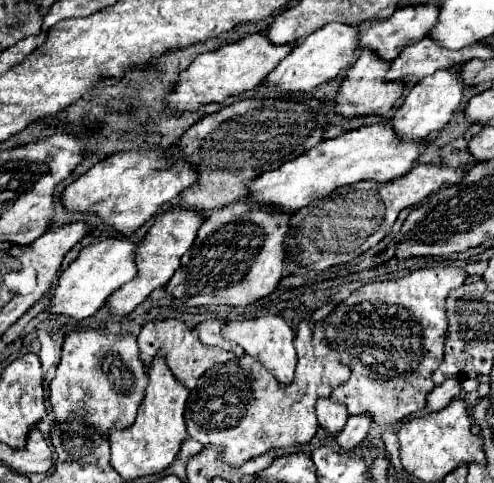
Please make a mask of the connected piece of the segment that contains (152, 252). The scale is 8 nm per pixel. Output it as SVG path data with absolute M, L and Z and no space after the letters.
M172 208L160 216L154 218L152 228L148 230L148 234L144 236L144 240L140 242L140 250L136 250L136 278L132 278L130 282L126 282L124 286L120 286L108 300L106 306L114 316L126 316L130 314L138 304L142 304L152 290L164 286L172 274L178 268L178 262L182 258L182 254L192 246L196 232L200 228L204 220L198 216L198 212L194 210L184 210L184 208Z

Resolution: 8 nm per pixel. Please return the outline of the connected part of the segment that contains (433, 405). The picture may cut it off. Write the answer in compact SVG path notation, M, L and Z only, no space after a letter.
M446 380L444 384L436 386L428 396L426 396L426 412L438 412L442 408L446 408L454 398L458 398L460 394L460 380Z

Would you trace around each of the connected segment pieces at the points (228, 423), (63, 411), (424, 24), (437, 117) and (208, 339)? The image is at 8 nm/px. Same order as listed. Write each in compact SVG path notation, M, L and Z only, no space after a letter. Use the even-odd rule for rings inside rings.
M308 318L302 320L294 345L298 362L294 382L286 388L282 388L272 378L272 374L266 374L264 368L258 362L248 358L248 354L244 354L242 358L234 358L226 364L212 366L212 370L208 370L200 378L196 388L190 390L190 396L186 400L184 418L186 418L190 438L198 440L206 448L208 448L208 444L222 448L220 460L226 462L228 466L242 466L246 460L256 458L256 456L270 452L274 448L290 448L290 446L296 446L296 444L308 444L318 430L318 422L316 422L316 414L314 414L314 406L316 406L318 398L326 398L326 396L332 394L334 388L342 386L350 378L350 368L344 366L336 358L336 352L332 348L328 348L328 342L324 340L322 322L316 324L314 330L310 330L310 320Z
M100 330L70 332L64 338L62 360L50 382L50 406L56 422L70 422L72 416L84 420L98 434L108 436L110 430L124 430L134 424L138 406L148 386L146 368L138 356L136 338L102 334Z
M426 4L426 6L404 6L400 10L396 10L390 18L386 20L378 20L378 22L362 22L360 24L360 38L358 38L358 50L370 50L376 56L380 56L382 60L390 62L392 58L396 58L396 54L404 48L410 46L414 42L420 42L422 38L428 36L430 28L436 24L438 18L438 6L434 4Z
M450 68L450 70L438 70L432 76L422 78L406 96L404 104L394 112L392 116L392 128L396 130L396 134L402 140L414 140L420 142L424 140L428 134L442 130L448 120L452 118L454 110L460 106L462 100L462 82L460 82L460 72L458 68Z
M206 320L196 330L198 330L198 338L204 346L216 346L216 348L224 348L224 350L232 348L232 344L226 342L220 334L220 330L222 330L220 320Z

